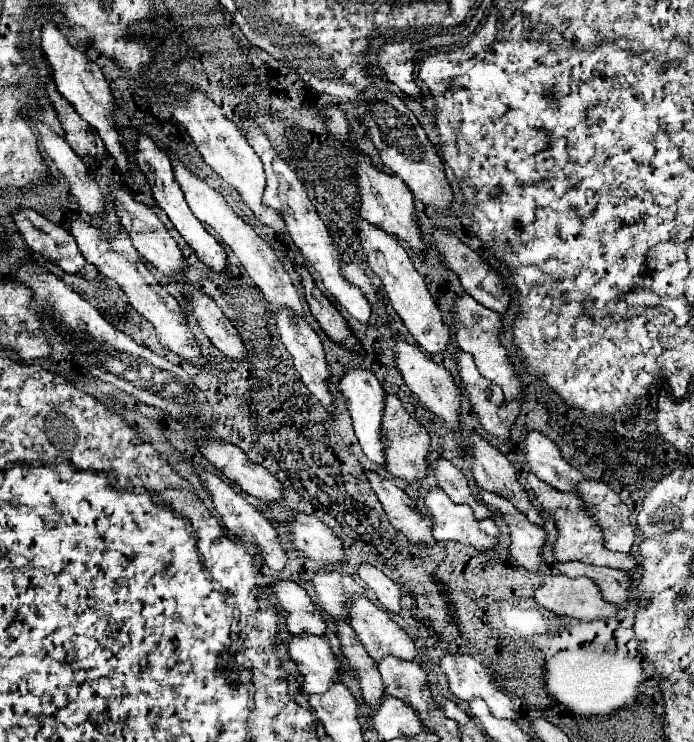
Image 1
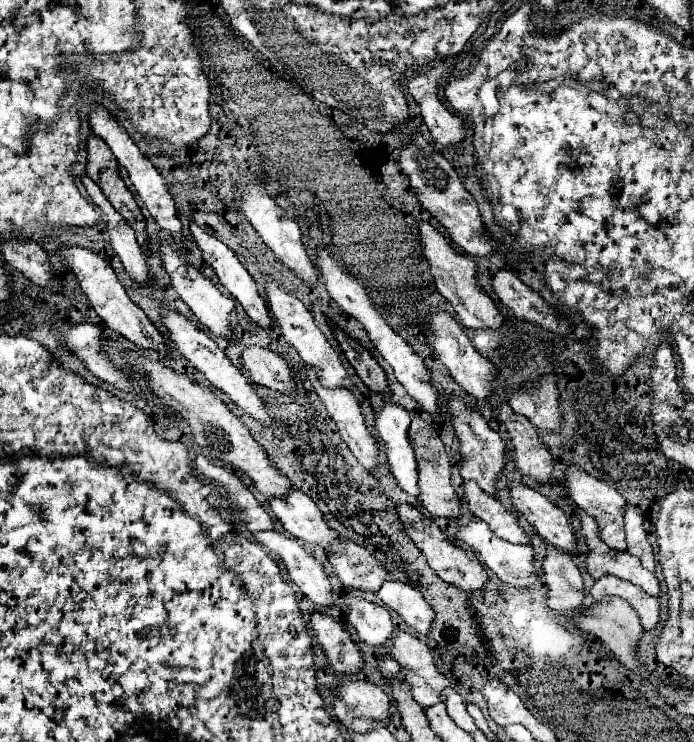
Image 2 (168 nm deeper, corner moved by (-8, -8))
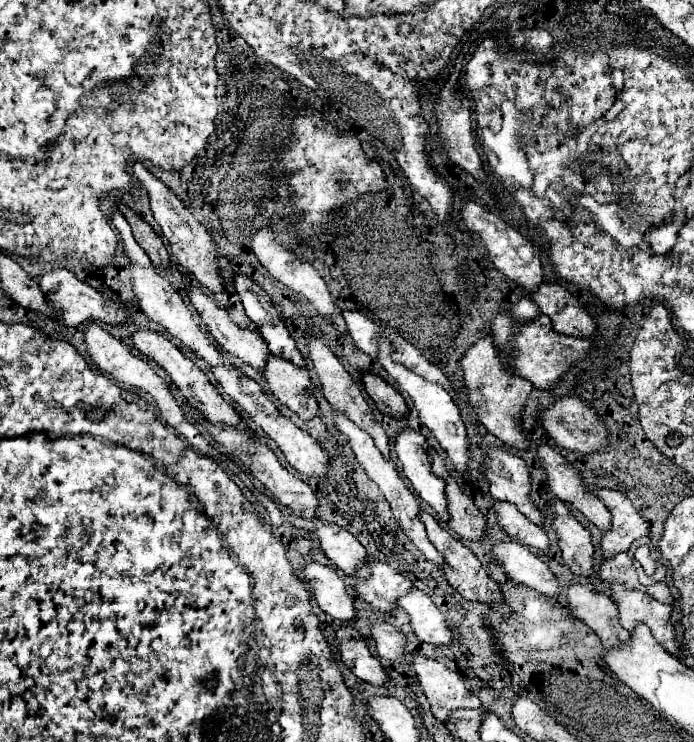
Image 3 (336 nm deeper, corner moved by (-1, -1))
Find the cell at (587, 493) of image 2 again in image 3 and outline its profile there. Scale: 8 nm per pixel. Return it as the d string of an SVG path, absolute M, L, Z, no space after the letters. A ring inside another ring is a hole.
M600 489L596 495L612 513L612 529L602 537L602 553L606 559L628 551L636 539L650 535L648 521L642 519L626 495L614 489Z

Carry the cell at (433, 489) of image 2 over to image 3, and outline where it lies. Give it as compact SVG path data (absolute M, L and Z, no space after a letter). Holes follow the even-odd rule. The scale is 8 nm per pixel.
M430 449L430 453L432 453L432 459L434 459L432 471L436 475L442 475L444 481L448 483L446 485L446 491L448 491L448 511L450 511L448 527L454 533L458 533L462 539L466 539L466 541L478 541L478 539L486 537L486 517L474 505L472 497L468 497L458 487L458 483L448 475L442 457L434 449Z

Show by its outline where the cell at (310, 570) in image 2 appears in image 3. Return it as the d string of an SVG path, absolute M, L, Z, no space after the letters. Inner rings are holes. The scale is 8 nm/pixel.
M310 563L304 567L304 579L312 587L312 595L318 607L336 621L356 619L354 599L348 595L344 579L330 567Z

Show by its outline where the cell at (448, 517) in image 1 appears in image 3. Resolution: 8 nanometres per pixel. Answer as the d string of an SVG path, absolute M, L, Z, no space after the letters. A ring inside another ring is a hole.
M514 541L498 543L496 559L504 561L506 575L516 583L530 585L532 589L536 589L546 597L558 597L562 593L556 575L538 555L530 551L530 547L524 547L522 543L514 543Z

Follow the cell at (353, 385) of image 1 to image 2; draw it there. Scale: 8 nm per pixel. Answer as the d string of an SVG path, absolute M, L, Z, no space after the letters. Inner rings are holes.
M383 402L381 408L375 410L375 432L383 444L389 470L397 480L399 488L407 494L417 496L417 464L413 456L413 448L407 440L407 428L411 424L411 414L391 402Z

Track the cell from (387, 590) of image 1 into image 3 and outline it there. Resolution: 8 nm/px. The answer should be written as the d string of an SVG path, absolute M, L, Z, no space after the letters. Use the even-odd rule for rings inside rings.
M412 589L412 593L400 597L400 607L410 615L412 629L416 637L430 645L450 645L452 631L446 625L444 615L436 609L432 599L420 589Z

